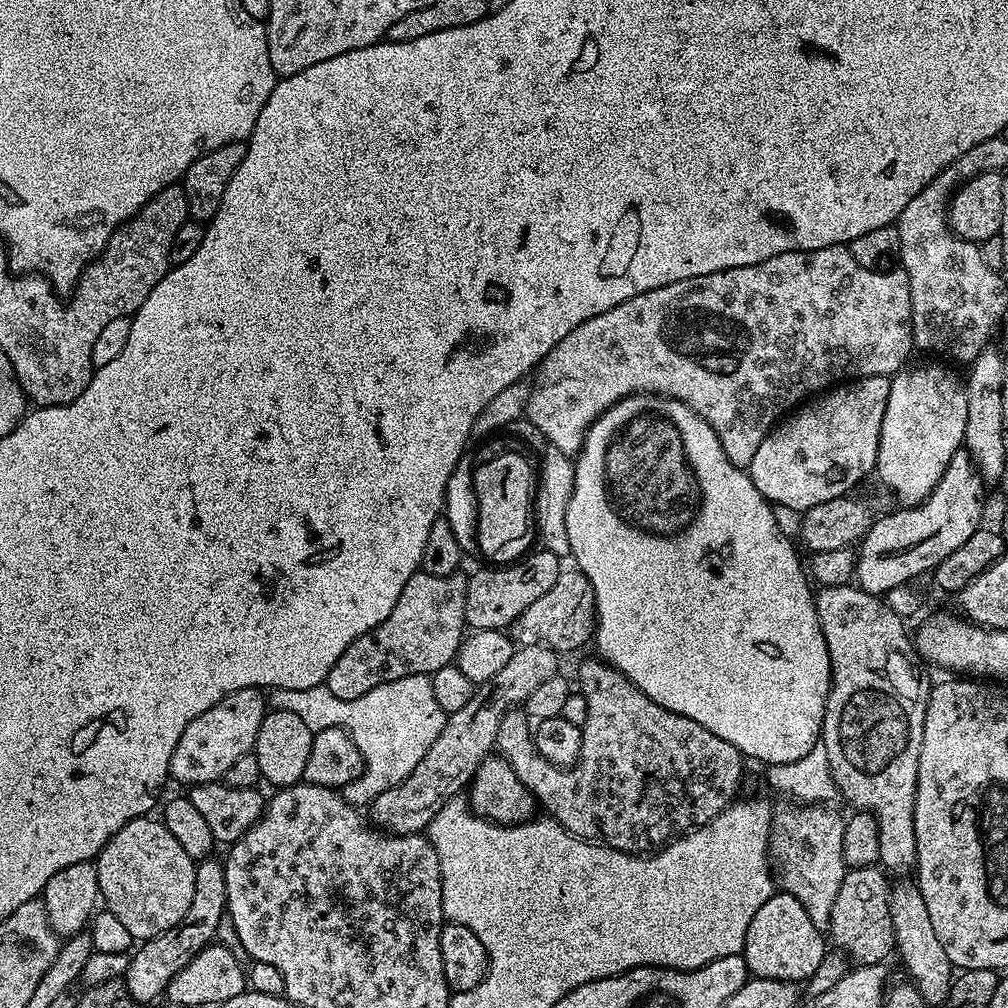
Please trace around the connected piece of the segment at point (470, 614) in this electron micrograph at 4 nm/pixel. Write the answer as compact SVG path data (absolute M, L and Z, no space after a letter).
M547 550L539 551L525 555L519 562L480 568L468 576L464 622L469 629L507 629L523 614L526 606L534 606L534 602L558 582L558 574L562 571L561 557Z

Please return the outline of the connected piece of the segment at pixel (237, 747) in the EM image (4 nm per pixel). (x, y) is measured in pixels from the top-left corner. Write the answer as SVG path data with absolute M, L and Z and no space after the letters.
M243 688L210 706L206 714L198 714L198 718L182 730L182 738L178 738L178 746L174 746L168 767L171 779L183 786L219 781L237 758L255 749L265 711L265 693L258 688Z

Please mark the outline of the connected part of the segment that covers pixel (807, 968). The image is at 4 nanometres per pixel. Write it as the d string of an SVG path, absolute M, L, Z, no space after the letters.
M777 891L766 902L762 902L762 906L758 906L758 914L750 918L742 955L753 977L805 982L824 958L826 945L820 936L823 936L821 929L810 922L810 914L806 914L802 902L788 892Z

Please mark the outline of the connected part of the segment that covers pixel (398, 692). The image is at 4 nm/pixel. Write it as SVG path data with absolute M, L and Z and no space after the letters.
M422 674L374 686L374 690L353 700L334 698L326 686L310 690L277 688L271 693L270 704L273 709L281 708L298 714L313 734L327 728L343 728L348 733L364 759L364 773L342 789L345 802L353 806L367 805L384 790L401 784L414 766L422 762L422 754L434 746L434 740L442 734L446 719L442 706L434 702L431 675Z

